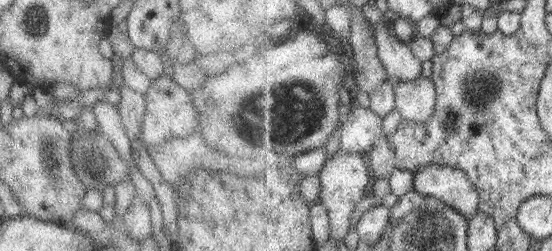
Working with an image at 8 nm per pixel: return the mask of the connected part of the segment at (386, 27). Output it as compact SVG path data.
M387 20L379 21L375 25L374 39L378 46L378 56L387 69L387 81L396 85L420 77L423 62L412 54L411 45L403 44L403 41L397 38Z

